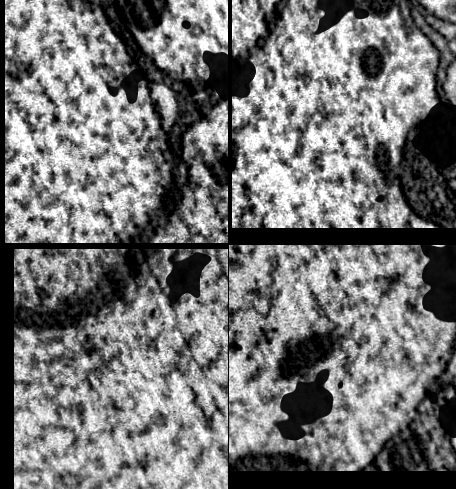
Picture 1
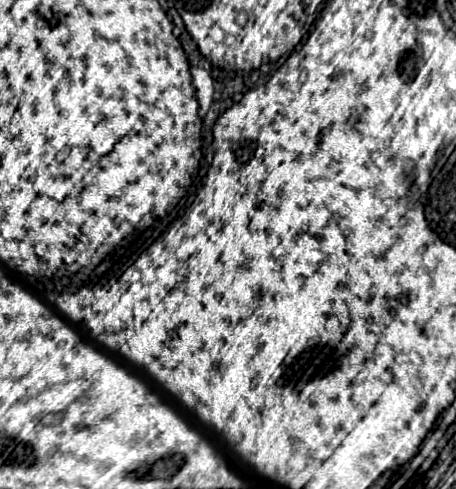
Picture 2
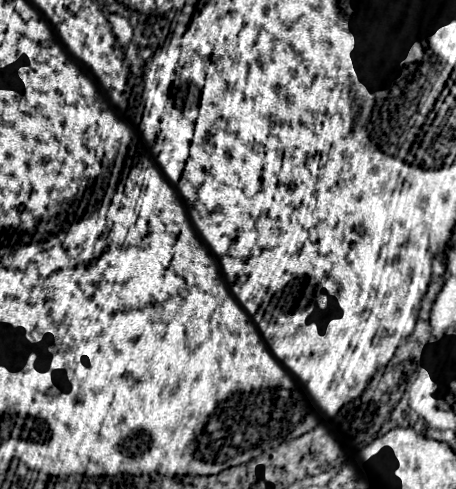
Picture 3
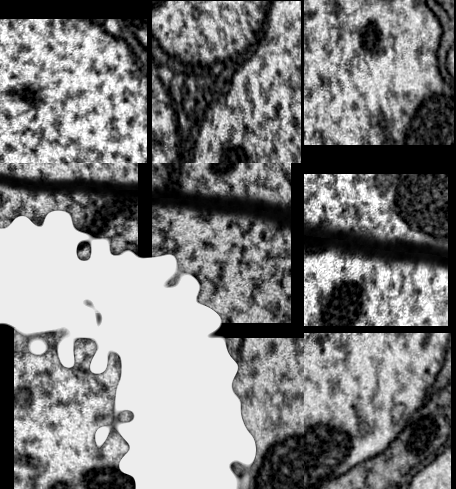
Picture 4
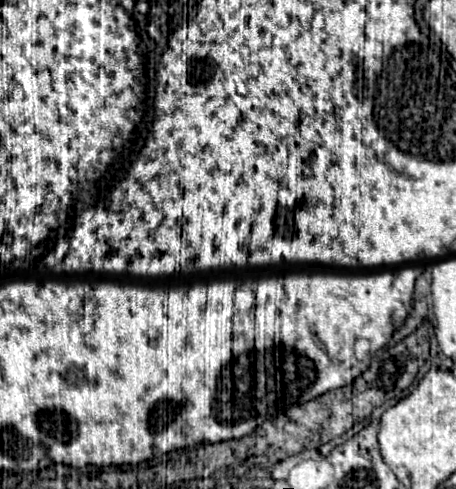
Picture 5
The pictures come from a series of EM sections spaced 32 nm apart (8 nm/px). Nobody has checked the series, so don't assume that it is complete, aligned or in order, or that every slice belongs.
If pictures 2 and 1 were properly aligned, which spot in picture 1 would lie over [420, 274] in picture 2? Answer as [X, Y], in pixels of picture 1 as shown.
[406, 252]

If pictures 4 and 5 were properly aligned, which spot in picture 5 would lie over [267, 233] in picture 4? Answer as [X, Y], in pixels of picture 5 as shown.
[240, 221]

